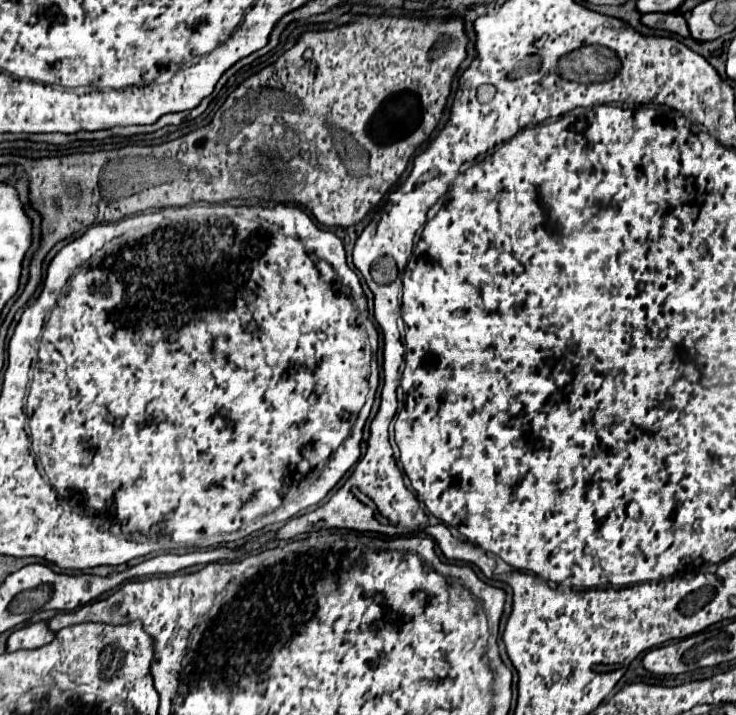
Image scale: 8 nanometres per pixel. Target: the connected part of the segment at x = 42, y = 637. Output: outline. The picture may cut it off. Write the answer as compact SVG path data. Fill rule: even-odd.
M45 620L23 626L19 630L15 630L9 640L7 640L7 652L15 652L21 648L39 648L49 644L55 638L55 632L49 630L49 624Z

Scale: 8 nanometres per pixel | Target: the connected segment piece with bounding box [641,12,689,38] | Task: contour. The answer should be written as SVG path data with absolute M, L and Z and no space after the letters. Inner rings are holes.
M643 14L641 22L651 26L651 28L659 28L659 30L669 30L675 32L679 36L689 36L689 26L685 26L685 18L681 14Z

